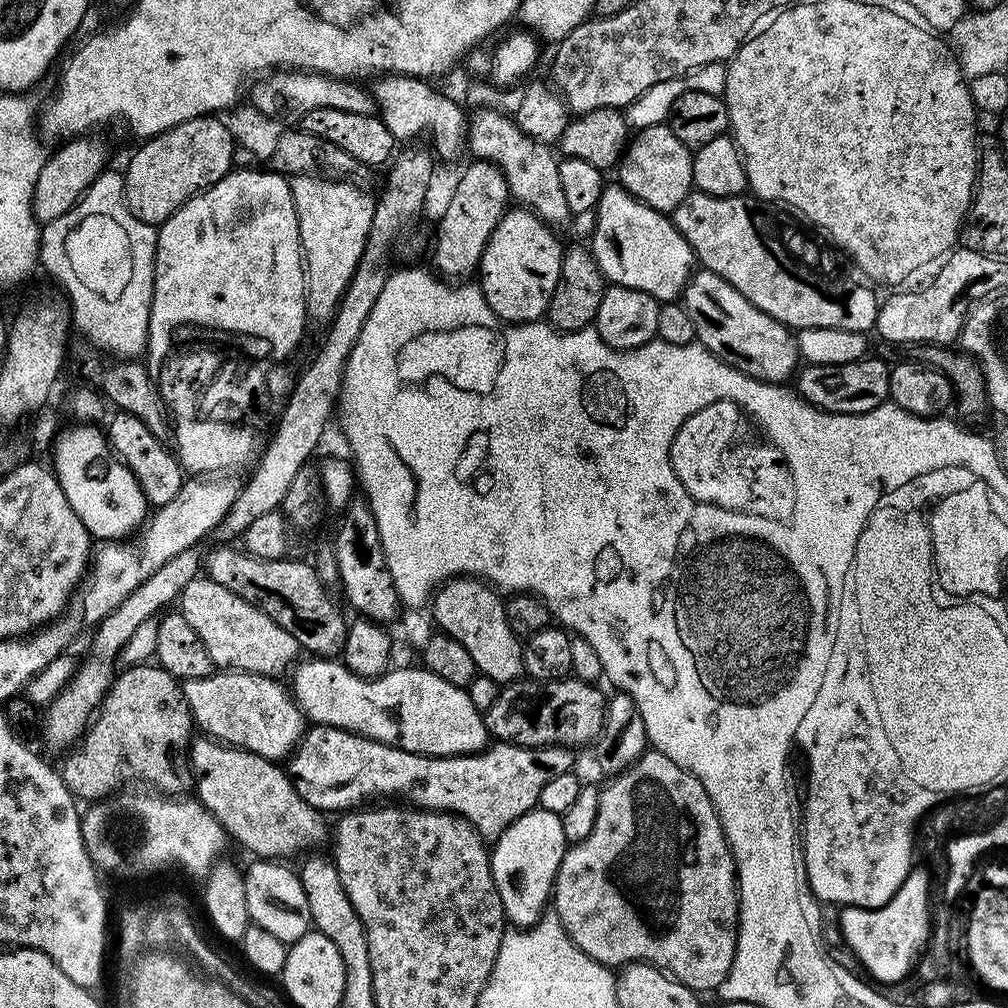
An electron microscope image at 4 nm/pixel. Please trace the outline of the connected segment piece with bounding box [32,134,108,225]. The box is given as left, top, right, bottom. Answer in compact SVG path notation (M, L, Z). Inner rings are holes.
M85 134L69 139L56 153L47 157L38 182L34 188L32 210L41 225L49 224L54 218L62 218L73 206L84 197L84 191L94 183L101 172L105 171L108 152L100 140L91 140Z

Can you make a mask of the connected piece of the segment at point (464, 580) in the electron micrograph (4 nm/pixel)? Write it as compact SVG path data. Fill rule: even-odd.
M457 576L444 581L436 589L430 600L430 615L437 625L440 624L447 635L452 636L474 658L474 666L479 675L490 678L501 686L521 679L524 671L524 644L521 637L510 630L506 618L505 601L501 593L491 584L470 576Z

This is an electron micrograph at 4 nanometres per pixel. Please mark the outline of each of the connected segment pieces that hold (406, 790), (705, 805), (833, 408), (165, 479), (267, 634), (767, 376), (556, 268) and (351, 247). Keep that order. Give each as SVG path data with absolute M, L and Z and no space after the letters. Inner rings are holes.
M312 724L305 731L286 764L292 785L307 804L322 814L343 814L367 805L375 796L401 796L401 801L430 812L451 812L475 826L485 841L495 841L522 814L540 803L542 790L555 776L573 771L572 760L563 747L523 748L512 744L493 743L473 756L419 756L353 732L325 724Z
M655 750L645 751L644 755L625 772L613 775L608 785L600 788L600 809L597 821L589 836L567 849L556 872L554 885L554 915L560 919L568 937L590 958L599 964L607 964L616 970L626 964L652 964L660 971L668 973L674 980L679 980L697 994L705 994L719 989L720 983L728 979L736 954L736 930L740 919L740 890L736 882L736 860L728 845L726 834L720 825L718 814L710 802L710 794L678 762L670 762L666 754Z
M865 358L845 364L810 364L799 369L794 388L809 404L826 412L838 414L866 414L878 406L889 403L890 374L889 361L883 358ZM796 384L796 385L795 385Z
M117 411L115 415L108 428L106 427L108 443L111 444L113 452L136 475L138 486L142 486L142 494L148 499L149 505L153 509L166 506L166 502L171 502L174 494L178 494L186 479L185 469L175 451L165 441L154 438L149 428L138 418L134 418L134 414Z
M197 578L190 582L180 594L178 611L201 638L217 669L280 678L301 659L302 649L294 634L286 634L262 610L238 598L238 594L230 594L226 586L218 586L213 580Z
M707 270L693 271L691 280L684 287L682 303L686 314L690 314L690 319L694 321L696 340L724 364L755 380L777 386L791 381L797 375L802 361L795 335L788 325L758 310L758 306L738 294L738 290L718 274Z
M519 206L509 207L494 226L478 267L478 287L490 310L504 324L530 324L547 313L566 251L552 232L555 231L544 221Z
M319 174L307 176L291 177L290 183L292 185L292 197L294 198L294 206L296 207L296 217L300 219L298 222L298 230L300 231L300 250L304 254L304 303L308 306L309 317L314 321L325 320L331 321L336 315L336 310L343 298L345 290L347 290L348 283L351 281L352 275L355 273L355 268L358 266L362 258L363 248L367 244L367 235L370 234L371 218L375 213L375 203L368 202L368 196L360 188L355 188L352 182L344 178L325 178Z

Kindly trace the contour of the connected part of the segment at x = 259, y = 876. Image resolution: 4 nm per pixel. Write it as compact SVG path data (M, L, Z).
M256 858L249 868L243 869L244 885L246 886L246 910L251 923L262 930L270 930L274 938L291 945L298 942L313 927L310 905L300 881L300 873L294 867L287 868L287 863L280 860Z

